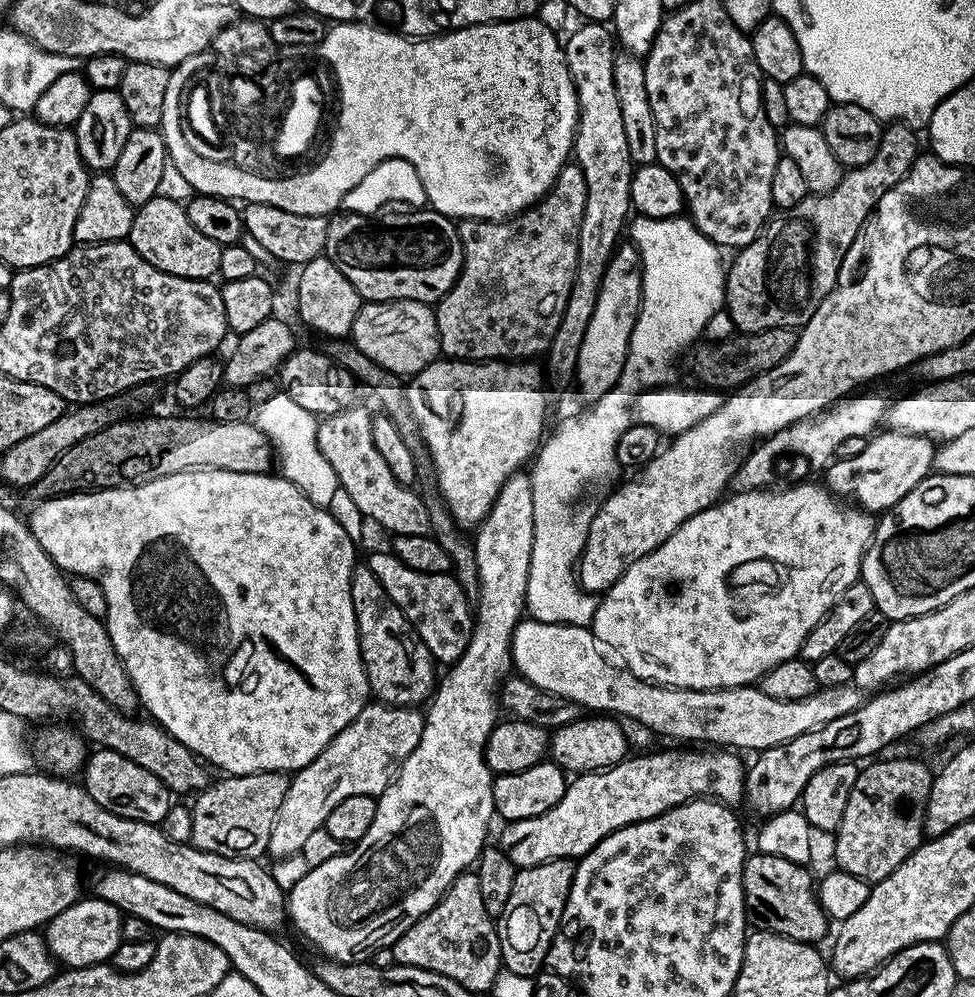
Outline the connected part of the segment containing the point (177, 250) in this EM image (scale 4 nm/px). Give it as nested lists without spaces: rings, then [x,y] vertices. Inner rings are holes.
[[[157,194],[150,202],[139,205],[135,209],[130,226],[127,243],[150,266],[162,270],[166,274],[174,274],[178,278],[191,280],[212,280],[220,271],[221,245],[206,234],[201,234],[190,223],[188,209],[183,203],[171,200],[165,194]]]

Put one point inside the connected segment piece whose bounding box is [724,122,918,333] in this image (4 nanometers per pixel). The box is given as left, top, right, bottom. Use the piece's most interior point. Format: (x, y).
(777, 281)

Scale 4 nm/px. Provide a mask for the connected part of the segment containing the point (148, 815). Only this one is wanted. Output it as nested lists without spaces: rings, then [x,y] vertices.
[[[109,748],[93,751],[89,755],[82,769],[82,783],[90,798],[98,802],[98,806],[122,818],[147,824],[159,826],[162,818],[166,818],[166,810],[170,810],[174,803],[173,793],[169,792],[161,780],[154,778],[150,770],[142,770],[138,762],[130,762],[130,758],[122,758],[122,754]]]

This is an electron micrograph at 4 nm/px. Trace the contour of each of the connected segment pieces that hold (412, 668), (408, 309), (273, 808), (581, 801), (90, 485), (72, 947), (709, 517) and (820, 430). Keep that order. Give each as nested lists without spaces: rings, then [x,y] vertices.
[[[366,566],[356,567],[352,572],[350,594],[354,598],[354,614],[360,635],[360,656],[364,659],[371,695],[377,701],[397,708],[423,705],[433,695],[438,684],[437,665],[430,650],[406,618],[406,614],[402,614],[402,610],[398,610],[386,590],[382,590],[378,574],[374,574],[374,570]]]
[[[413,300],[365,303],[356,315],[350,340],[362,354],[396,378],[415,376],[441,355],[433,305]]]
[[[259,772],[245,776],[225,775],[224,780],[209,783],[191,801],[194,830],[192,847],[223,856],[237,856],[240,860],[256,860],[268,850],[270,830],[278,814],[278,806],[286,798],[289,777],[282,772]]]
[[[700,750],[704,752],[648,752],[645,756],[629,755],[621,764],[598,772],[585,772],[577,775],[569,783],[563,798],[546,814],[538,814],[534,818],[514,820],[498,840],[499,847],[510,858],[517,869],[529,868],[547,860],[563,860],[584,856],[602,838],[611,832],[617,832],[631,824],[649,820],[668,812],[671,808],[682,806],[688,800],[715,798],[722,804],[736,806],[744,800],[745,761],[740,761],[732,750]]]
[[[154,416],[146,420],[120,420],[105,426],[102,430],[98,430],[94,434],[90,434],[90,438],[82,438],[82,442],[78,442],[74,446],[70,446],[70,450],[66,450],[66,454],[62,454],[52,463],[50,470],[46,470],[43,478],[33,484],[30,492],[36,495],[37,501],[47,500],[49,496],[71,496],[73,492],[91,492],[97,488],[123,488],[134,484],[145,484],[151,480],[158,478],[166,478],[170,474],[182,474],[183,472],[192,472],[195,468],[213,468],[214,470],[230,470],[231,472],[262,472],[267,473],[268,468],[274,464],[274,449],[271,441],[264,436],[263,432],[252,422],[218,422],[211,418],[203,420],[200,416]]]
[[[88,894],[66,906],[62,914],[48,921],[43,929],[44,941],[47,942],[50,954],[56,959],[57,965],[64,968],[107,964],[111,961],[114,950],[118,950],[121,940],[124,939],[122,934],[124,917],[118,906],[98,898],[95,894]]]
[[[823,483],[796,484],[793,488],[782,489],[781,492],[772,491],[776,490],[737,491],[732,494],[736,496],[729,495],[711,504],[706,510],[694,514],[686,522],[682,522],[682,526],[678,526],[678,530],[674,530],[674,534],[670,534],[670,538],[666,538],[662,546],[646,554],[646,558],[638,558],[638,562],[634,562],[634,566],[630,566],[630,570],[626,570],[626,574],[622,574],[622,578],[618,578],[618,582],[614,582],[614,586],[603,593],[590,627],[605,649],[613,648],[624,659],[621,660],[623,667],[638,678],[650,680],[653,684],[667,684],[670,688],[710,690],[755,685],[760,677],[774,670],[774,666],[799,657],[802,642],[806,642],[806,634],[810,634],[810,630],[818,626],[818,622],[835,606],[838,598],[846,594],[849,586],[860,580],[860,567],[864,561],[864,552],[872,540],[874,520],[863,508],[841,502]]]
[[[868,392],[865,396],[852,394],[834,407],[817,415],[815,418],[799,420],[797,424],[786,426],[770,437],[770,442],[763,445],[764,456],[762,463],[776,468],[783,456],[801,456],[812,468],[827,469],[830,461],[835,457],[838,446],[846,438],[864,435],[871,437],[885,423],[889,401],[884,401],[876,392]]]

